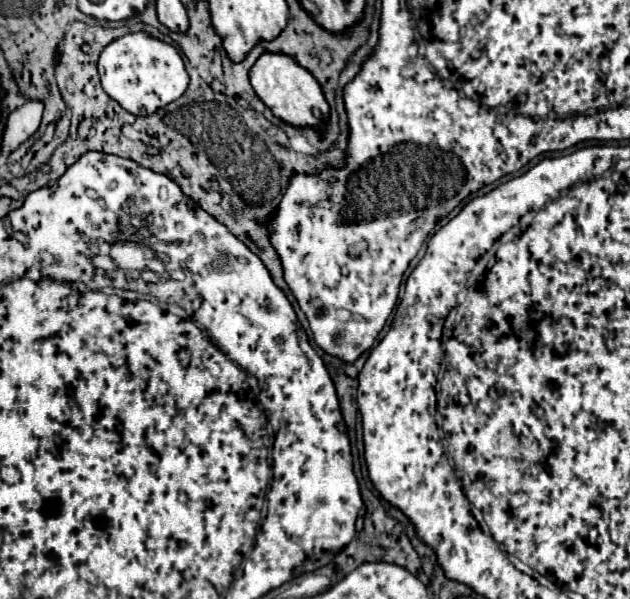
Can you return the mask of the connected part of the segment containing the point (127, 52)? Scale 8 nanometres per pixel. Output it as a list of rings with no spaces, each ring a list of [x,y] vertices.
[[[129,32],[107,44],[99,56],[99,76],[103,90],[137,116],[147,116],[177,100],[189,86],[189,74],[177,48],[147,32]]]

